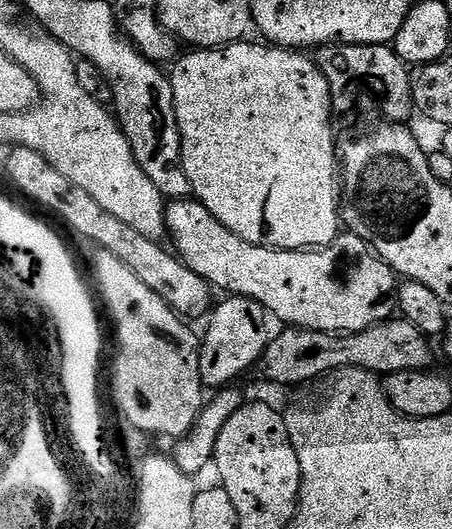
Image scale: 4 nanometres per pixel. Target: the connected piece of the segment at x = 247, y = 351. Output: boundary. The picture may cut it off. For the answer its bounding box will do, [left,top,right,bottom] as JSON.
[199,296,269,388]

